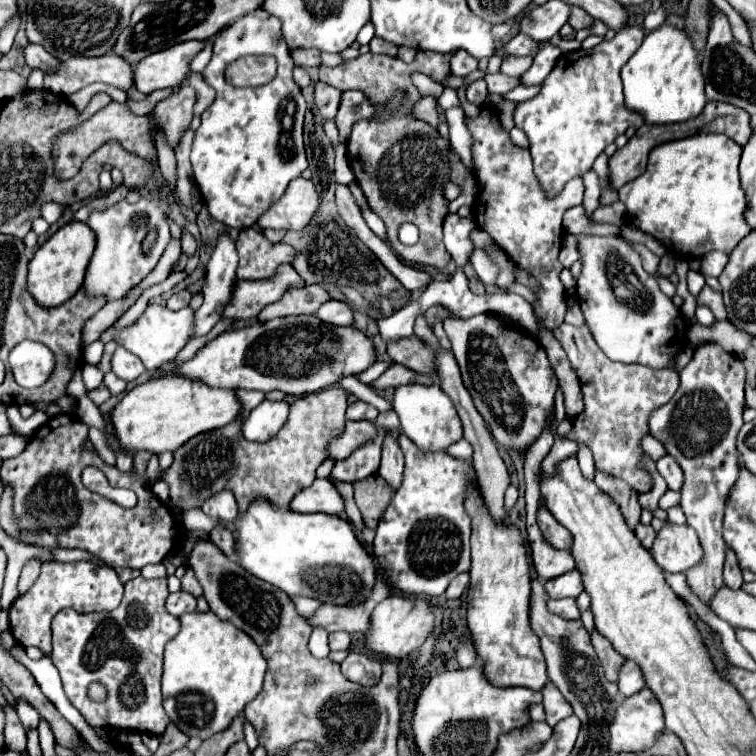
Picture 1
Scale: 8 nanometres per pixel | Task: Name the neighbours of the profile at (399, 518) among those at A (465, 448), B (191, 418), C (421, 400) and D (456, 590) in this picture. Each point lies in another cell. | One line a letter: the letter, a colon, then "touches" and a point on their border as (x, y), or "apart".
A: touches (457, 457)
B: apart
C: touches (418, 447)
D: touches (452, 580)

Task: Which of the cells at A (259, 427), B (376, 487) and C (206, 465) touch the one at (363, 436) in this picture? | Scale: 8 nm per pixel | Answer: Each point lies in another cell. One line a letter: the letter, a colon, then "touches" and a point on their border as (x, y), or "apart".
A: apart
B: apart
C: touches (332, 438)

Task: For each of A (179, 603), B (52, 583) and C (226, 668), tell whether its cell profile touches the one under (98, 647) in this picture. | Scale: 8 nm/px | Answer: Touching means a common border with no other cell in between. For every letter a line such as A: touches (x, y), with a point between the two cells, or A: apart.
A: touches (166, 608)
B: touches (81, 612)
C: touches (163, 669)

